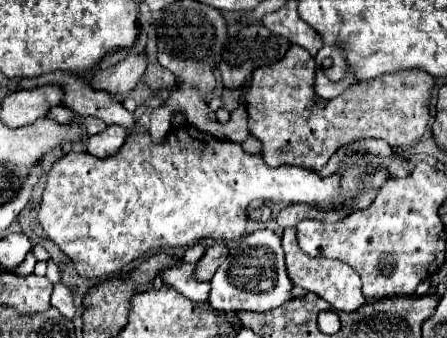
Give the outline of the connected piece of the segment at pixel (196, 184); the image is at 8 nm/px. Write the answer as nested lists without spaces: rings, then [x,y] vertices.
[[[49,73],[37,79],[21,79],[17,89],[33,89],[51,81],[57,81],[65,87],[65,105],[71,111],[79,115],[103,117],[107,125],[119,123],[121,127],[131,131],[125,145],[115,155],[99,159],[87,151],[67,153],[53,163],[47,175],[47,185],[39,209],[39,223],[47,231],[49,239],[57,243],[65,255],[71,257],[81,277],[95,279],[121,271],[125,265],[133,263],[155,247],[189,247],[199,243],[201,239],[235,241],[245,233],[245,209],[253,199],[275,203],[307,203],[315,209],[327,211],[329,199],[335,197],[335,193],[339,193],[341,189],[341,173],[319,177],[317,173],[295,165],[269,167],[261,155],[245,153],[239,143],[201,135],[201,131],[189,123],[173,127],[165,141],[155,145],[149,133],[133,119],[133,113],[129,113],[121,103],[115,103],[105,91],[93,89],[87,81],[71,73]]]

